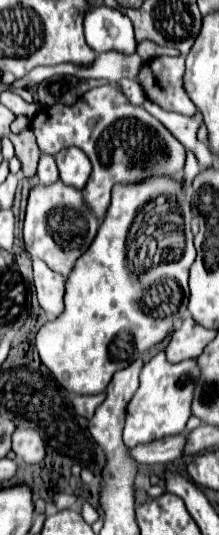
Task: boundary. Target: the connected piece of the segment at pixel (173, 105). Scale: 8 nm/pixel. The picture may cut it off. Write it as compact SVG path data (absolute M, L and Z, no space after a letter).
M156 56L138 72L138 84L148 100L168 112L194 116L198 108L184 90L184 56Z

